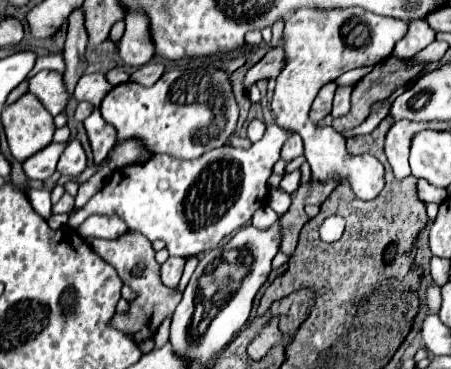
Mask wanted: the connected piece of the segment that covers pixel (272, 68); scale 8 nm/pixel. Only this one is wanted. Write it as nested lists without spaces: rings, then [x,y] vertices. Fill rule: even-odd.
[[[279,44],[277,48],[271,48],[255,66],[251,66],[243,78],[245,88],[249,88],[253,82],[261,78],[277,78],[277,74],[283,68],[283,46]]]

